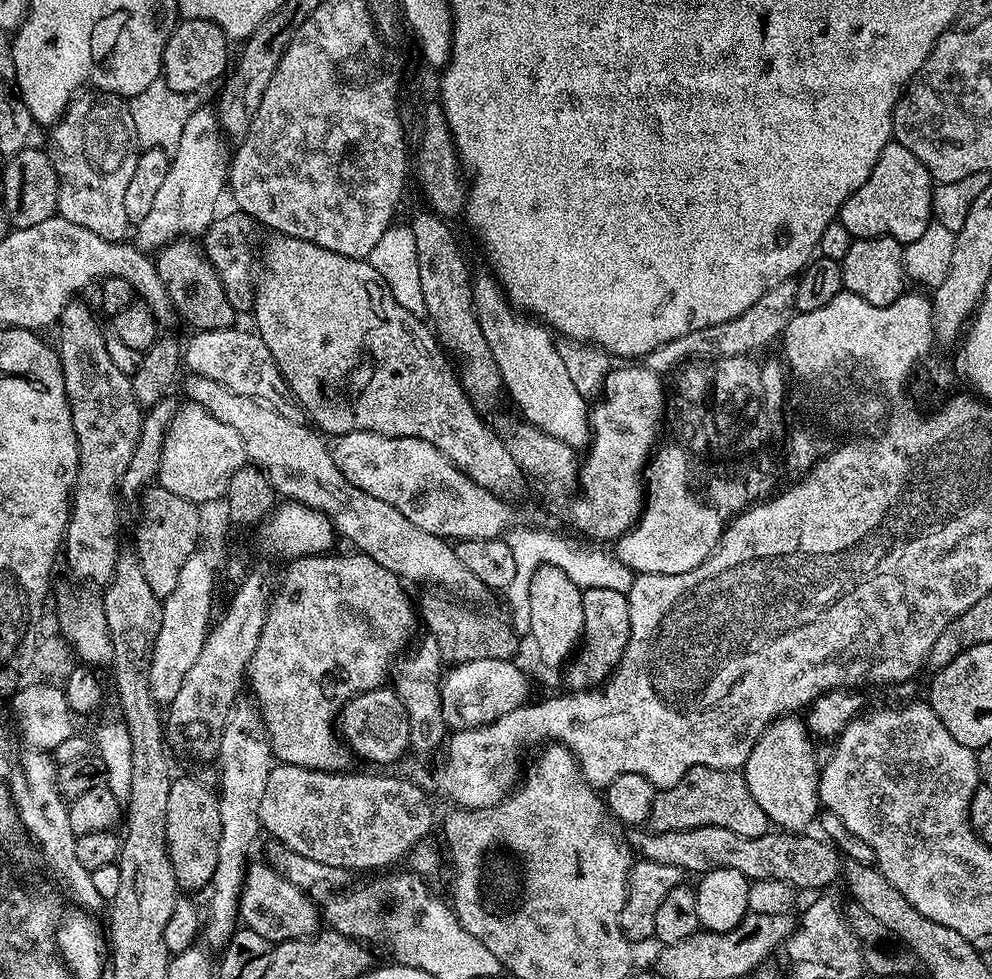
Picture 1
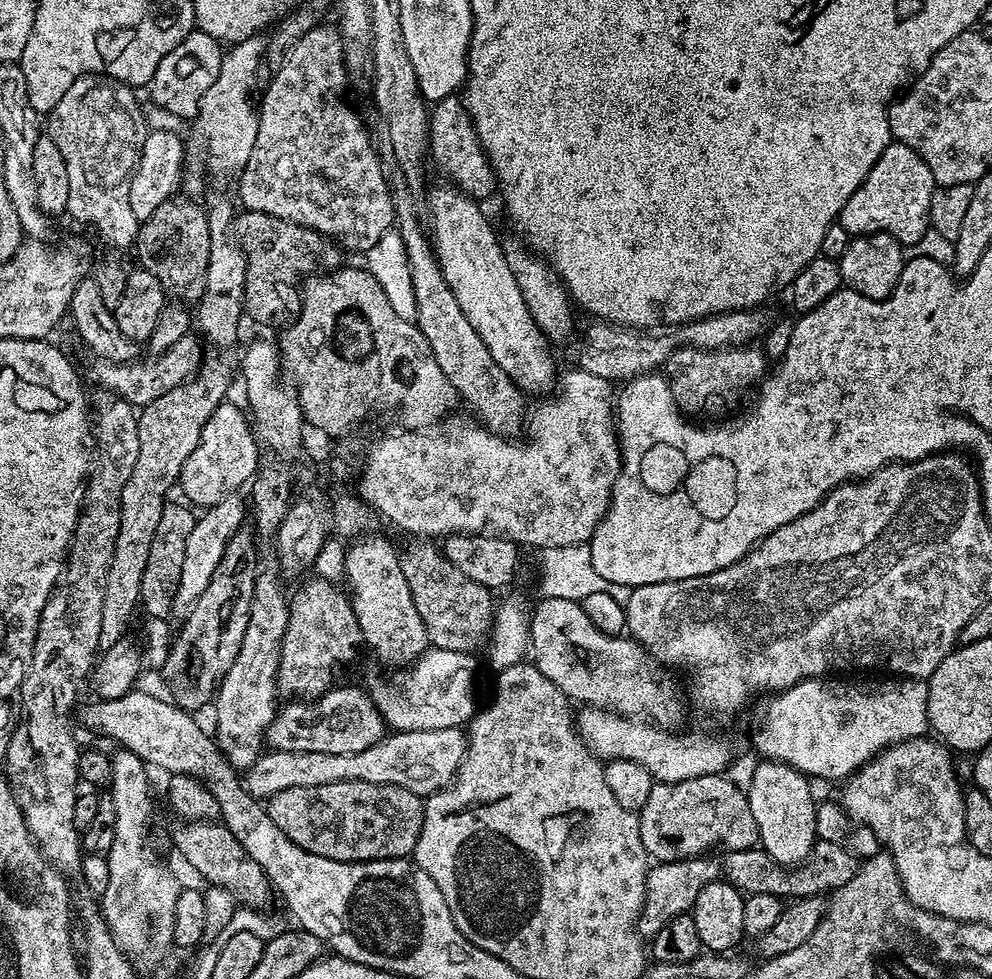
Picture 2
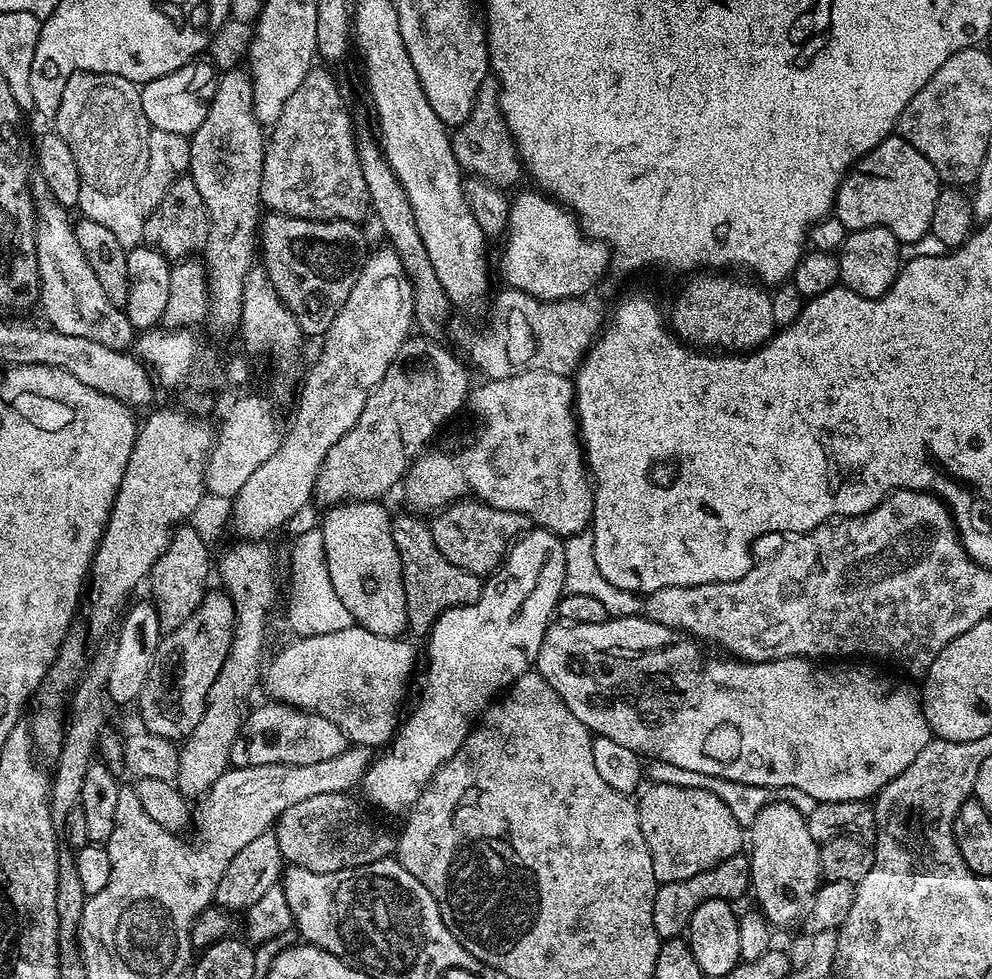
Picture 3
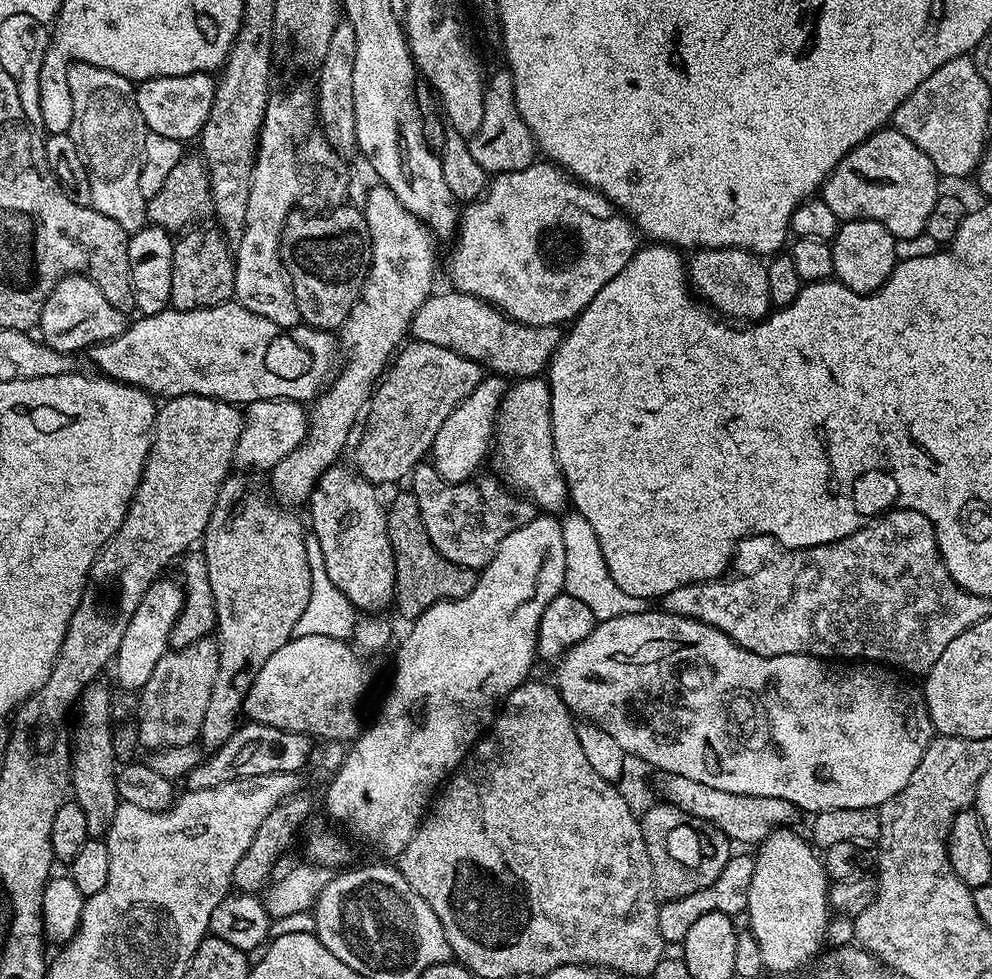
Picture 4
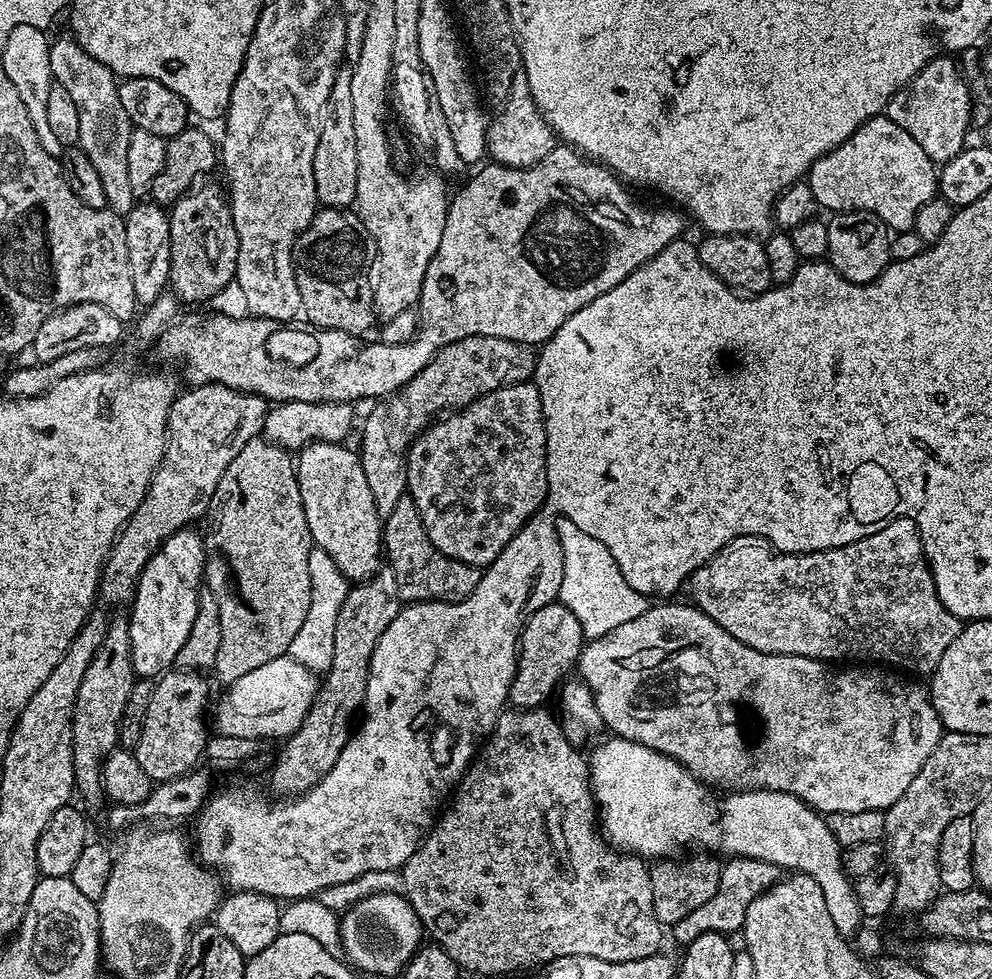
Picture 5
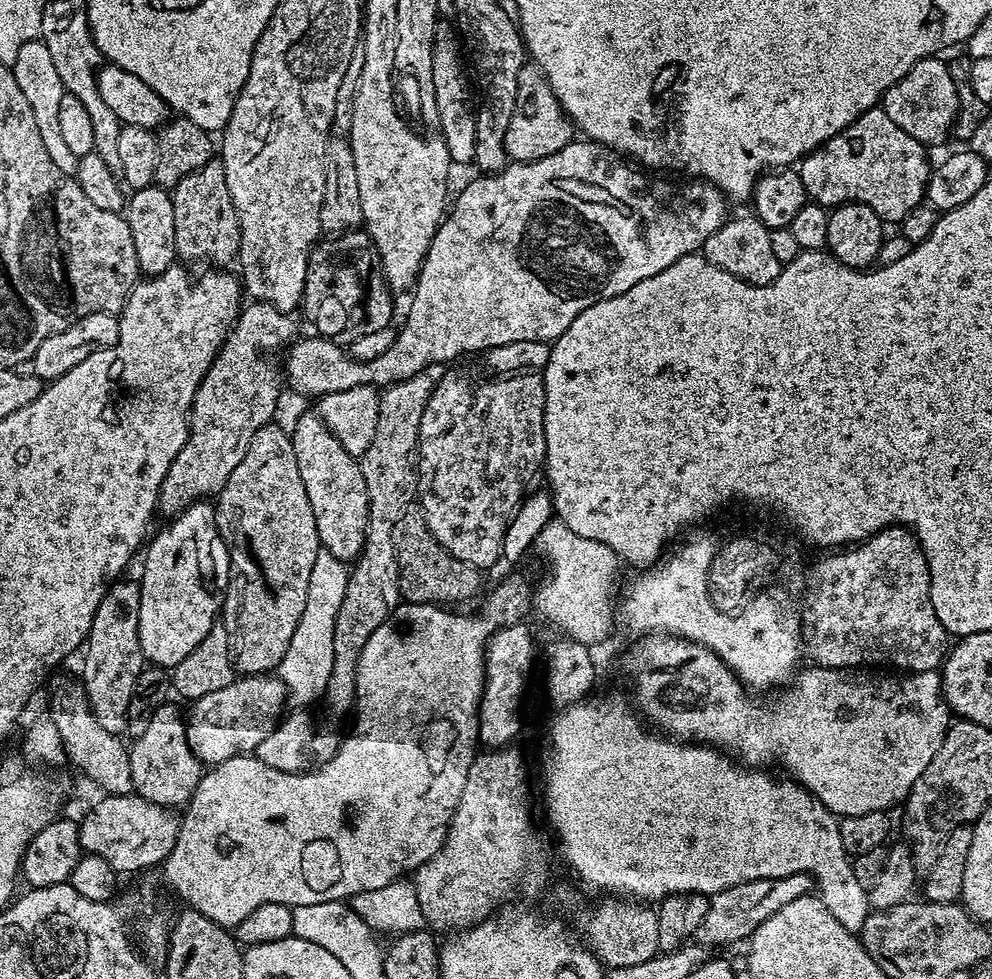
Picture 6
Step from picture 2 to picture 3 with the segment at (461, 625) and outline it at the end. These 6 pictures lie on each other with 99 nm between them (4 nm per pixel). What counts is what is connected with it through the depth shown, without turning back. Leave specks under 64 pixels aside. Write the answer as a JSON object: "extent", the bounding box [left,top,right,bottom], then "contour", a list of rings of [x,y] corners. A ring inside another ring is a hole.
{"extent":[392,514,481,638],"contour":[[[416,514],[392,516],[392,537],[398,546],[398,558],[402,566],[402,586],[406,594],[407,631],[420,638],[427,637],[433,624],[448,608],[471,604],[480,596],[481,577],[470,574],[454,562],[450,562],[434,546],[432,530],[427,519]]]}

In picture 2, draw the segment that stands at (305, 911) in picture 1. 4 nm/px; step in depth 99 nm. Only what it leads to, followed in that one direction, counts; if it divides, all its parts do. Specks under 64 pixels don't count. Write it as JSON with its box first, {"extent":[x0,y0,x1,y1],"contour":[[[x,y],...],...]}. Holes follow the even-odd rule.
{"extent":[172,820,274,906],"contour":[[[206,820],[176,822],[172,828],[172,844],[198,875],[208,879],[209,885],[230,890],[241,905],[264,906],[274,896],[274,889],[262,866],[258,866],[258,862],[254,862],[254,858],[242,850],[238,838],[234,838],[223,823]]]}

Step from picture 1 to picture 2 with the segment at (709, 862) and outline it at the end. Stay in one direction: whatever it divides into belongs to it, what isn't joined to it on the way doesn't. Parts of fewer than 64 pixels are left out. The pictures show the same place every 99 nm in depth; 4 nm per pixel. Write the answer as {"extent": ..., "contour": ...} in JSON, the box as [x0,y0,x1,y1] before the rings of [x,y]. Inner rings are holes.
{"extent":[722,840,861,898],"contour":[[[817,840],[812,855],[803,864],[795,866],[778,866],[759,846],[746,850],[728,850],[723,855],[722,868],[729,884],[745,894],[766,892],[781,898],[823,897],[825,894],[834,893],[846,886],[850,878],[854,878],[861,865],[861,861],[854,854],[850,854],[850,850],[842,850],[842,846],[825,840]]]}

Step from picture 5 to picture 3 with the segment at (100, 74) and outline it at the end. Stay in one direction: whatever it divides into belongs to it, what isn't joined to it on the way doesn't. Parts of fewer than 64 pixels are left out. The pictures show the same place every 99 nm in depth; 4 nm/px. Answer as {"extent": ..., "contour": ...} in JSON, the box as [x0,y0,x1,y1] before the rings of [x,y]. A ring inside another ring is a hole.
{"extent":[54,72,146,250],"contour":[[[103,72],[70,74],[62,90],[62,102],[54,113],[55,120],[54,131],[60,135],[62,142],[66,142],[66,146],[70,146],[70,154],[74,154],[74,163],[78,166],[78,212],[85,216],[85,221],[106,226],[106,230],[110,230],[110,234],[114,234],[126,250],[141,247],[144,244],[143,224],[146,216],[136,201],[136,181],[146,140],[142,132],[140,136],[142,117],[137,85],[121,76],[106,76]]]}

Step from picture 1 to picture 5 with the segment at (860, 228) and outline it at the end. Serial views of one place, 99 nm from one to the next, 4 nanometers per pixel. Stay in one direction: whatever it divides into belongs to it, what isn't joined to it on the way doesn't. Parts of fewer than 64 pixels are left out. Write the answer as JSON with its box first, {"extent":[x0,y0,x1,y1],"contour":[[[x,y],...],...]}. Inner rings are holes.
{"extent":[806,114,938,233],"contour":[[[881,114],[868,120],[846,142],[842,142],[825,156],[819,156],[808,171],[806,183],[814,190],[814,198],[821,209],[829,208],[829,213],[869,212],[887,224],[893,233],[909,231],[915,225],[918,210],[926,206],[938,192],[938,168],[932,159],[887,115]]]}

